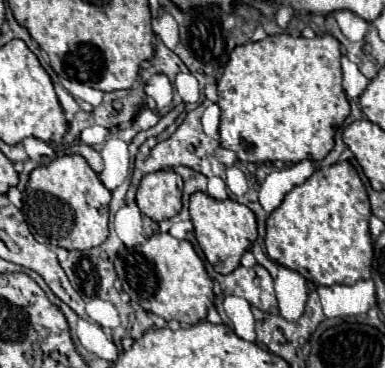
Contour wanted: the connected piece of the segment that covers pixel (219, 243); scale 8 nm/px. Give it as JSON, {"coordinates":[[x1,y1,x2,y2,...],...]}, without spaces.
{"coordinates":[[194,193,190,197,190,217,194,223,196,239,216,273,232,273,240,265,240,257,256,241,256,217,246,205,238,201,216,201,210,199,206,193]]}

